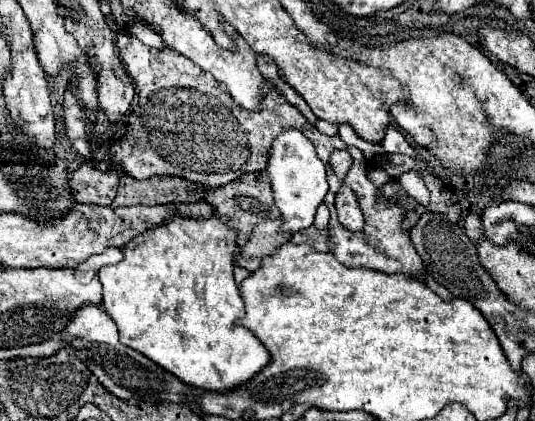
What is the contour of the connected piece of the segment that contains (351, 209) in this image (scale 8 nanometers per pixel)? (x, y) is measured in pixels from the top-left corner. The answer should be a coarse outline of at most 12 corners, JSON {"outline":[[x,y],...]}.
{"outline":[[341,188],[335,198],[339,222],[356,232],[365,225],[357,196]]}

